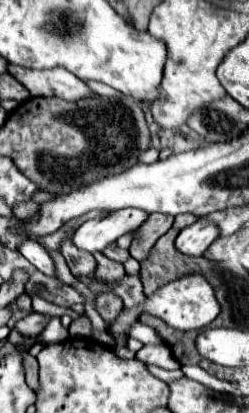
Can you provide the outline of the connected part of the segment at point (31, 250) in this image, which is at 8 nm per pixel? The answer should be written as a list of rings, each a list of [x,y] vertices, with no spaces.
[[[25,240],[19,248],[19,252],[37,268],[41,270],[43,274],[47,276],[55,276],[55,268],[53,268],[53,260],[49,258],[49,254],[43,250],[43,246],[39,246],[37,242],[33,240]]]

